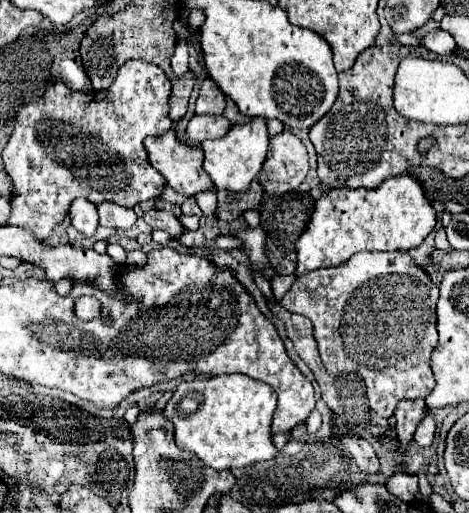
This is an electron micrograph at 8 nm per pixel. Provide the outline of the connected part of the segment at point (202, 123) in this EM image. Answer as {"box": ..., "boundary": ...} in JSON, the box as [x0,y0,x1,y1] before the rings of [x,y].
{"box":[185,115,231,145],"boundary":[[[195,115],[187,123],[185,135],[193,145],[199,145],[205,139],[223,137],[231,127],[231,121],[223,115]]]}

